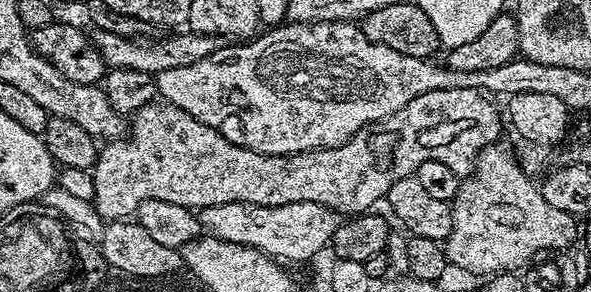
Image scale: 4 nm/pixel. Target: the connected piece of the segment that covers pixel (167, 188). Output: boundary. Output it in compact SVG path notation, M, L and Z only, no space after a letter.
M446 88L445 90L426 92L422 96L414 96L414 100L410 100L410 104L406 104L406 108L398 108L398 112L394 112L389 118L384 118L381 122L375 122L366 128L362 128L350 141L344 142L341 146L326 148L325 150L311 150L310 152L302 152L301 154L259 154L250 148L239 146L230 140L226 140L226 136L220 133L219 130L215 130L198 120L194 120L194 116L190 116L190 112L184 112L182 108L167 104L144 106L137 114L131 115L130 133L127 137L123 140L109 141L105 145L108 147L105 150L103 147L97 153L96 164L90 171L94 180L94 196L92 197L91 203L95 206L97 212L100 213L100 217L105 220L131 219L135 215L138 204L142 204L142 200L170 200L170 204L178 204L179 206L187 206L189 208L213 206L214 204L234 204L235 202L262 204L263 206L281 206L282 204L309 202L310 204L322 204L327 210L335 210L337 215L340 216L355 216L371 211L375 207L372 205L379 198L380 201L387 199L390 188L394 184L398 184L398 180L413 177L418 167L426 160L438 160L442 164L446 164L446 168L451 168L454 173L461 176L471 174L480 150L486 148L492 142L501 141L502 138L502 134L500 134L500 118L502 122L501 111L499 114L486 99L488 98L481 91L471 90L470 88Z

